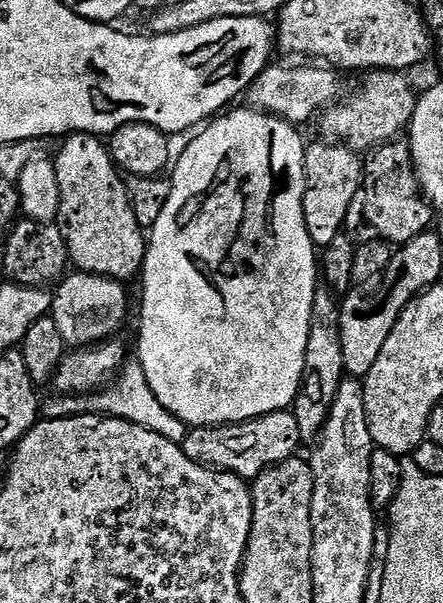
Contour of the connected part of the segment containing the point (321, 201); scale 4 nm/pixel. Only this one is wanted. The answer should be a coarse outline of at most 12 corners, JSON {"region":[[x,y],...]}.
{"region":[[335,140],[305,152],[305,224],[316,247],[344,233],[364,159]]}

